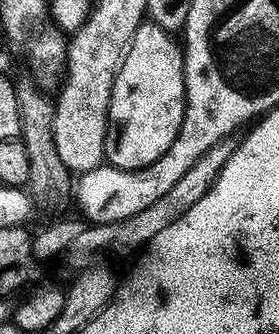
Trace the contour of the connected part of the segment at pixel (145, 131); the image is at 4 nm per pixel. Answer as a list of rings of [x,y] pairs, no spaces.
[[[148,20],[142,21],[135,32],[111,92],[109,120],[115,127],[115,133],[107,146],[108,165],[124,170],[138,170],[159,160],[159,156],[171,148],[185,115],[185,51],[182,43],[173,38],[176,37],[170,31]]]

